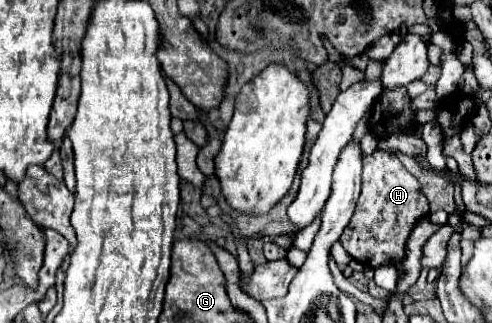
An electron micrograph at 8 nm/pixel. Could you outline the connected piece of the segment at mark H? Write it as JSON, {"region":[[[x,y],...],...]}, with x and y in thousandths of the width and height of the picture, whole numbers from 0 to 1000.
{"region":[[[760,464],[736,502],[736,594],[724,625],[720,669],[699,706],[691,749],[703,780],[748,830],[785,817],[817,817],[825,793],[825,749],[841,700],[870,669],[870,619],[850,551],[841,551],[801,471]]]}

